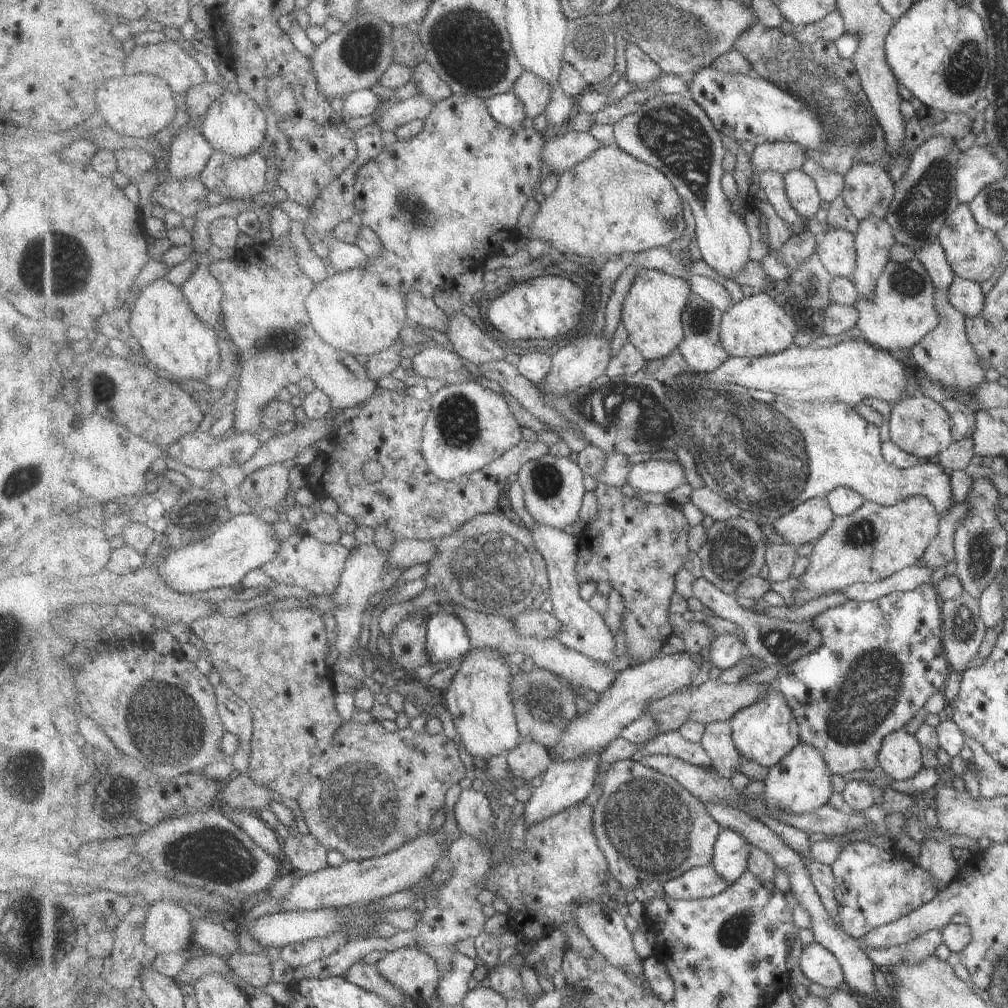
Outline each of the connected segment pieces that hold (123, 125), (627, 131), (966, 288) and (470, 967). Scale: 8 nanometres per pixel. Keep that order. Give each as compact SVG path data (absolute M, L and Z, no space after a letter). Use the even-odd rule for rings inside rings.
M126 74L106 82L97 92L97 108L110 128L126 141L147 139L175 120L178 109L173 93L174 90L161 77L152 74Z
M667 94L659 98L647 100L637 112L625 116L621 122L617 122L615 136L617 144L627 154L634 158L651 164L662 174L667 174L676 192L689 204L696 222L695 236L701 252L702 260L714 269L718 275L725 279L735 281L737 274L745 270L745 266L751 261L751 236L745 226L742 217L735 213L735 208L725 195L723 189L723 158L725 158L725 138L717 131L705 110L691 98L685 98L681 94Z
M956 275L946 291L947 302L963 318L979 319L983 310L984 296L979 284L958 278Z
M457 952L455 964L453 964L451 970L440 979L440 986L438 987L437 994L442 1005L463 1005L467 994L470 992L469 984L471 984L471 980L473 980L473 972L475 972L475 968L477 968L477 962L477 959L471 960L469 956Z

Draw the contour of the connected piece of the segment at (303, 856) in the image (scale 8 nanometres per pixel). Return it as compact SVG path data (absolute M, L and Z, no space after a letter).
M312 833L287 837L283 843L283 850L301 876L328 868L328 849Z

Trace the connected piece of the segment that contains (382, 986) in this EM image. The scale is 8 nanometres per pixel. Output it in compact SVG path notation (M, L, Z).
M357 962L347 970L344 978L367 992L381 996L389 1006L403 1006L406 1003L406 997L401 990L393 986L387 978L383 978L377 963Z

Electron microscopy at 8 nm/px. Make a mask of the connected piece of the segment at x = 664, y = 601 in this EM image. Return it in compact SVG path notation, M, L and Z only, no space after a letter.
M596 482L593 492L598 501L599 517L587 524L586 533L579 541L576 567L579 582L582 587L589 582L597 584L608 581L612 589L623 596L628 609L625 610L625 624L622 630L626 637L629 659L637 658L641 663L650 662L657 659L659 654L665 654L665 646L669 646L669 637L673 634L670 614L675 611L675 574L685 567L692 552L688 541L693 527L687 522L683 509L671 501L655 505L636 497L627 498L620 487L608 486L603 482Z

